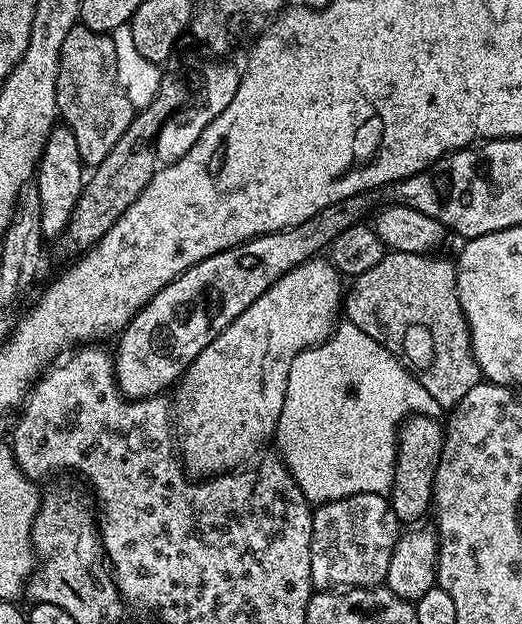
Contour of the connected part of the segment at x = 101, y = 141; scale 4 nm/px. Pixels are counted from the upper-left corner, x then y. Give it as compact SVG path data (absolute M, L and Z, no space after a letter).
M82 24L71 28L61 45L61 65L57 69L57 109L64 125L79 144L79 156L86 167L100 166L127 132L135 108L117 84L115 44L108 33L97 33Z

